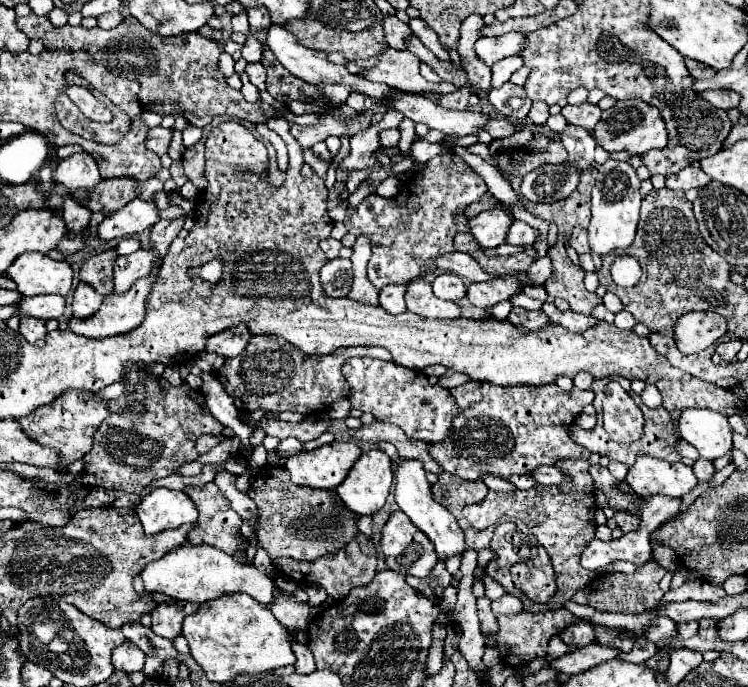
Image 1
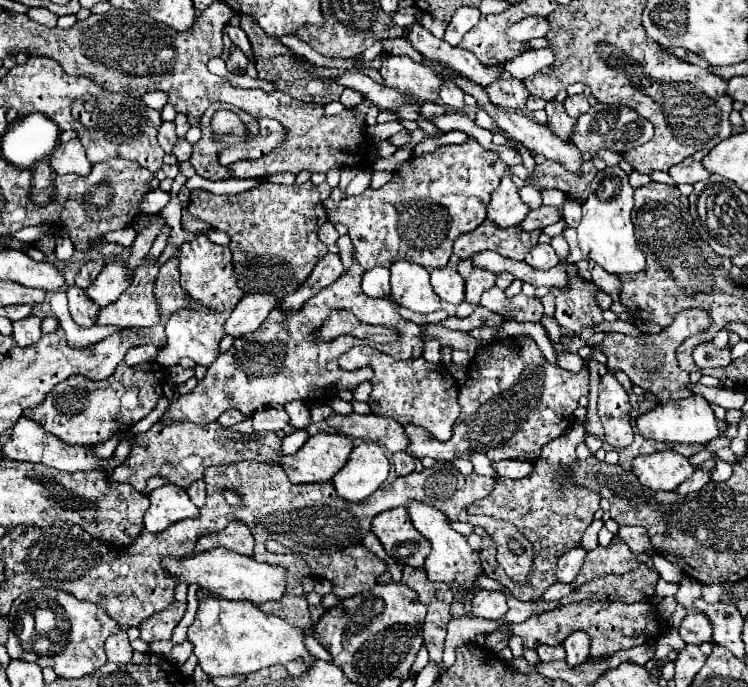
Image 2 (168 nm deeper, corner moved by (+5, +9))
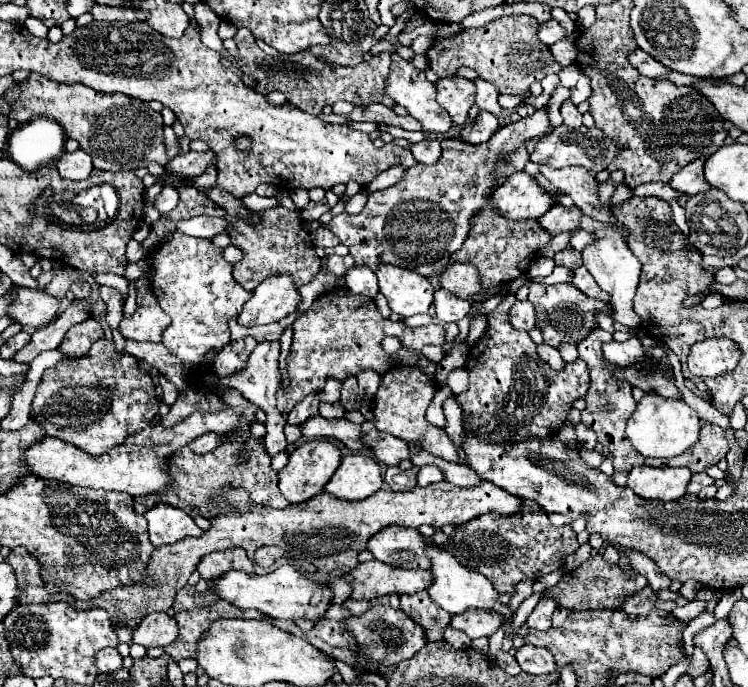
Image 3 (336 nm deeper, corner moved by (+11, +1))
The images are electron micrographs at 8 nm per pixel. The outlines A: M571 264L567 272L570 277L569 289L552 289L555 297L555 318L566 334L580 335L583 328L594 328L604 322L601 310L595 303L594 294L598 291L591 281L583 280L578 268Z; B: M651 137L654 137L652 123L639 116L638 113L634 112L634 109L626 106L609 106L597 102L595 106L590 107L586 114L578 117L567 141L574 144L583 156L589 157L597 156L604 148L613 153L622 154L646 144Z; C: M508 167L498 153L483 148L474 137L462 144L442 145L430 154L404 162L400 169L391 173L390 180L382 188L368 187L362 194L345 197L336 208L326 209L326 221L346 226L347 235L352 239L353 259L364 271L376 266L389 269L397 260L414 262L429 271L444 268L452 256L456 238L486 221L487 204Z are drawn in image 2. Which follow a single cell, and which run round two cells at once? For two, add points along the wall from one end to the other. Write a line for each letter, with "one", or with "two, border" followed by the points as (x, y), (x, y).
A: one
B: one
C: one

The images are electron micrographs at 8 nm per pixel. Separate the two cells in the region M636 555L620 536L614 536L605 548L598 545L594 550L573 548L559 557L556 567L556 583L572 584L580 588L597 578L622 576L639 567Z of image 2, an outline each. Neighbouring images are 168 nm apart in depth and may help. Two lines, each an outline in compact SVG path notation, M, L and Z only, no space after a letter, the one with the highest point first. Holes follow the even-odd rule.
M616 535L605 548L598 545L594 550L587 551L573 588L578 589L587 582L604 576L622 576L632 572L641 564L636 559L628 544Z
M578 546L560 556L556 567L556 583L573 585L578 571L582 568L586 553L587 549Z

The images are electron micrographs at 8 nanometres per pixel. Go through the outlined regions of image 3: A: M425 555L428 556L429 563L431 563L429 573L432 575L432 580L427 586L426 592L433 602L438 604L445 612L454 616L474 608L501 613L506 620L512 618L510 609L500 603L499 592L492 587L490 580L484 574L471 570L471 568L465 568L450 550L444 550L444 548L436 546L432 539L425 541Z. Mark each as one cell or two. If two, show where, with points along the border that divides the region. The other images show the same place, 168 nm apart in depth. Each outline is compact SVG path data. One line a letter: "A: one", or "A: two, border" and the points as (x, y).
A: one

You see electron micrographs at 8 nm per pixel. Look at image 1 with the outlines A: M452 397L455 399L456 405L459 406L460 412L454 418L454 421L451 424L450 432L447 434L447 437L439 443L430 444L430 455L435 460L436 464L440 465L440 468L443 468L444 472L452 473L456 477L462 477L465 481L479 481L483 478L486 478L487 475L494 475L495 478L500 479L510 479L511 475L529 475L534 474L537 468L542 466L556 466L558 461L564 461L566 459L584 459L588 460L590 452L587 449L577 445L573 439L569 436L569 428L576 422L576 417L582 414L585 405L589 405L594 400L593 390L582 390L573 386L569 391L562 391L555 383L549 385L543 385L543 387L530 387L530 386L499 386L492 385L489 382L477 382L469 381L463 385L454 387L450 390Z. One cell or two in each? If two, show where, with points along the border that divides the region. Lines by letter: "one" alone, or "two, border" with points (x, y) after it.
A: two, border (481, 382), (481, 396), (479, 399), (460, 410)

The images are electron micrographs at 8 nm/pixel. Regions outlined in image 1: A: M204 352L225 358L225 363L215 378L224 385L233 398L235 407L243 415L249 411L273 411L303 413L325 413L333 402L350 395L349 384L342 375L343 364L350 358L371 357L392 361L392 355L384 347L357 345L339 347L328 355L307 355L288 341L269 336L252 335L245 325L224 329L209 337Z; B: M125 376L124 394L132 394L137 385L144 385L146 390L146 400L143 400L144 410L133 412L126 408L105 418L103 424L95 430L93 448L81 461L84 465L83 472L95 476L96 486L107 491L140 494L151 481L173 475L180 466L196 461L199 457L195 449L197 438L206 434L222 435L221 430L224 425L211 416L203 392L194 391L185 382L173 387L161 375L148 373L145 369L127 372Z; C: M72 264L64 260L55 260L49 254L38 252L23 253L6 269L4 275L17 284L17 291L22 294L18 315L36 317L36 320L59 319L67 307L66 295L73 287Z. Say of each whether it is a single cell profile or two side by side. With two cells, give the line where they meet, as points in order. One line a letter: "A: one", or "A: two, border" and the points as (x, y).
A: two, border (252, 335), (240, 352), (235, 356), (225, 359)
B: one
C: two, border (64, 296), (61, 294), (43, 293), (23, 297)

